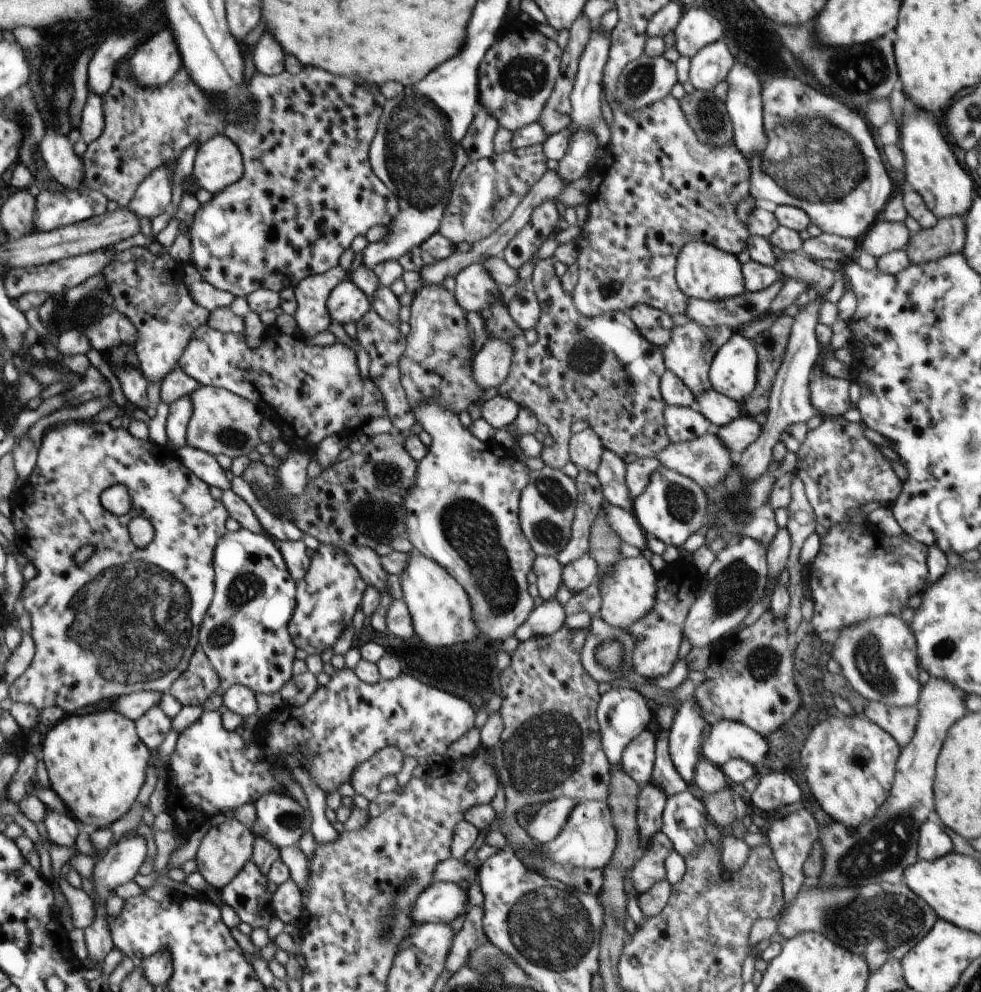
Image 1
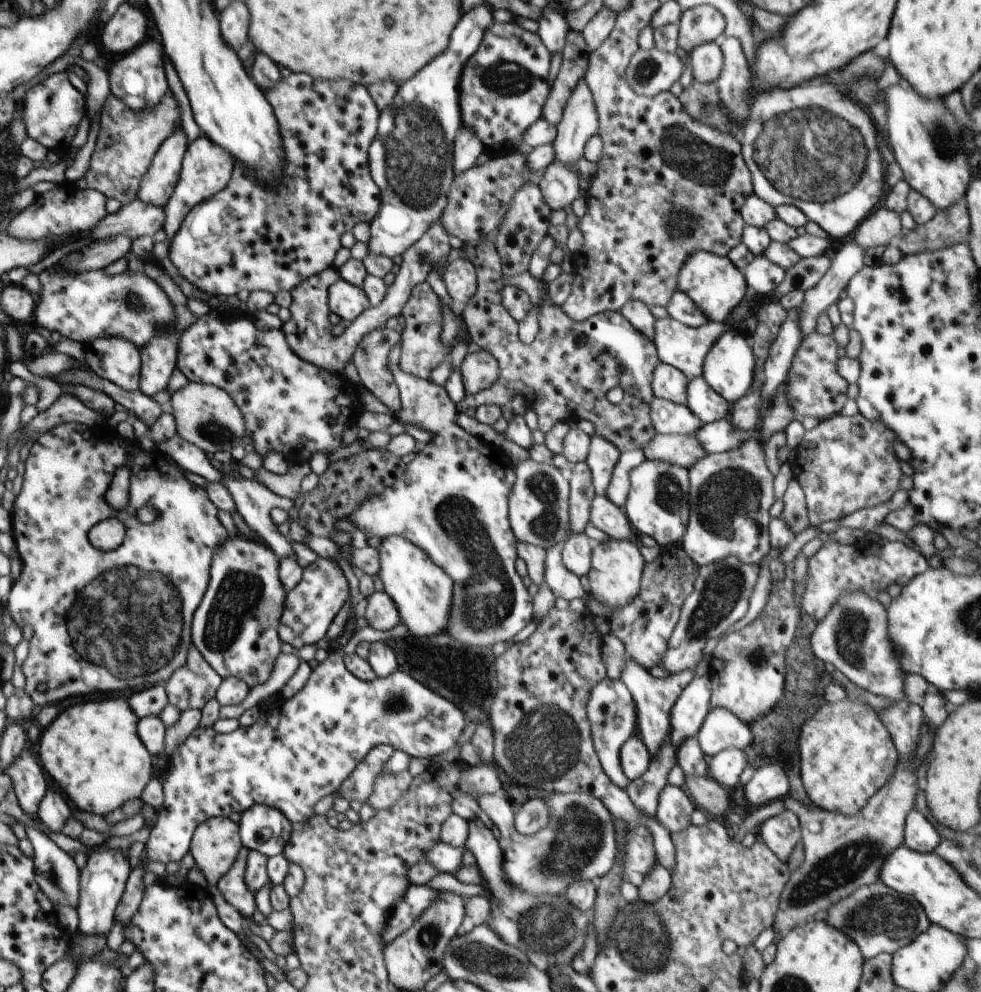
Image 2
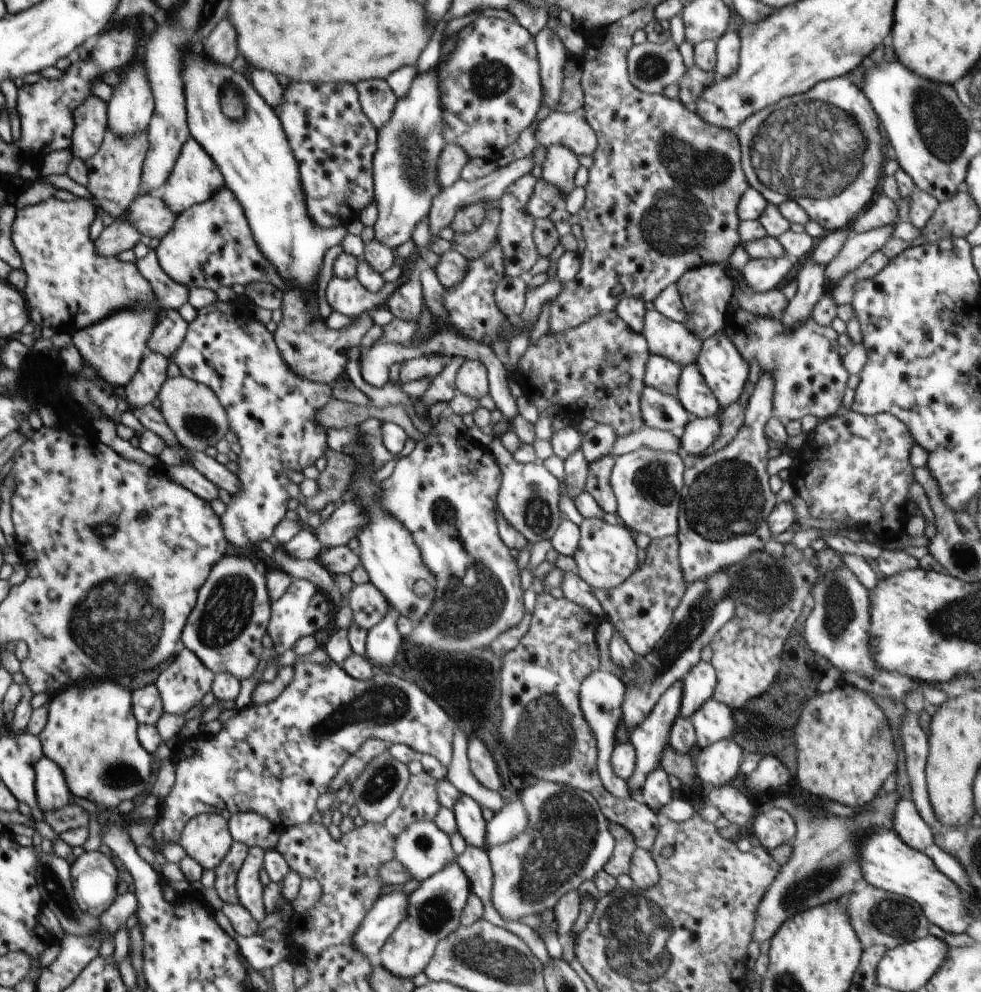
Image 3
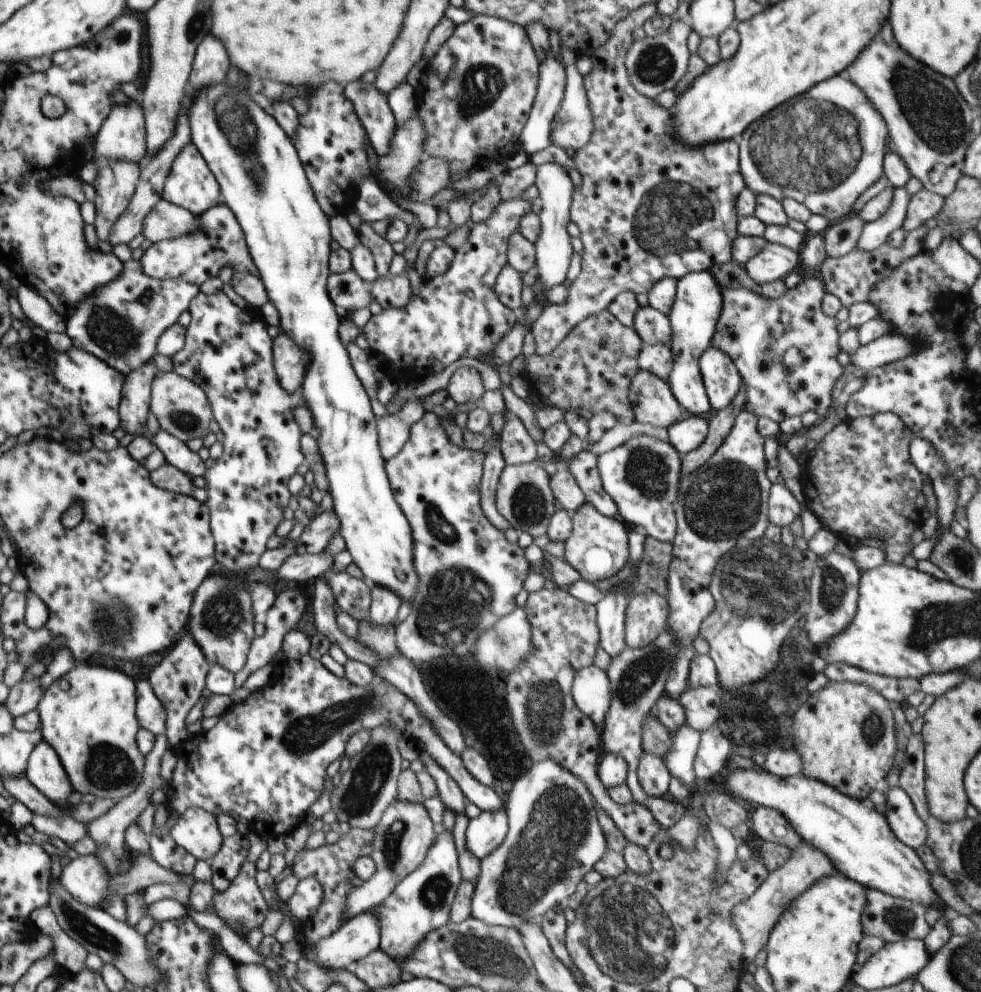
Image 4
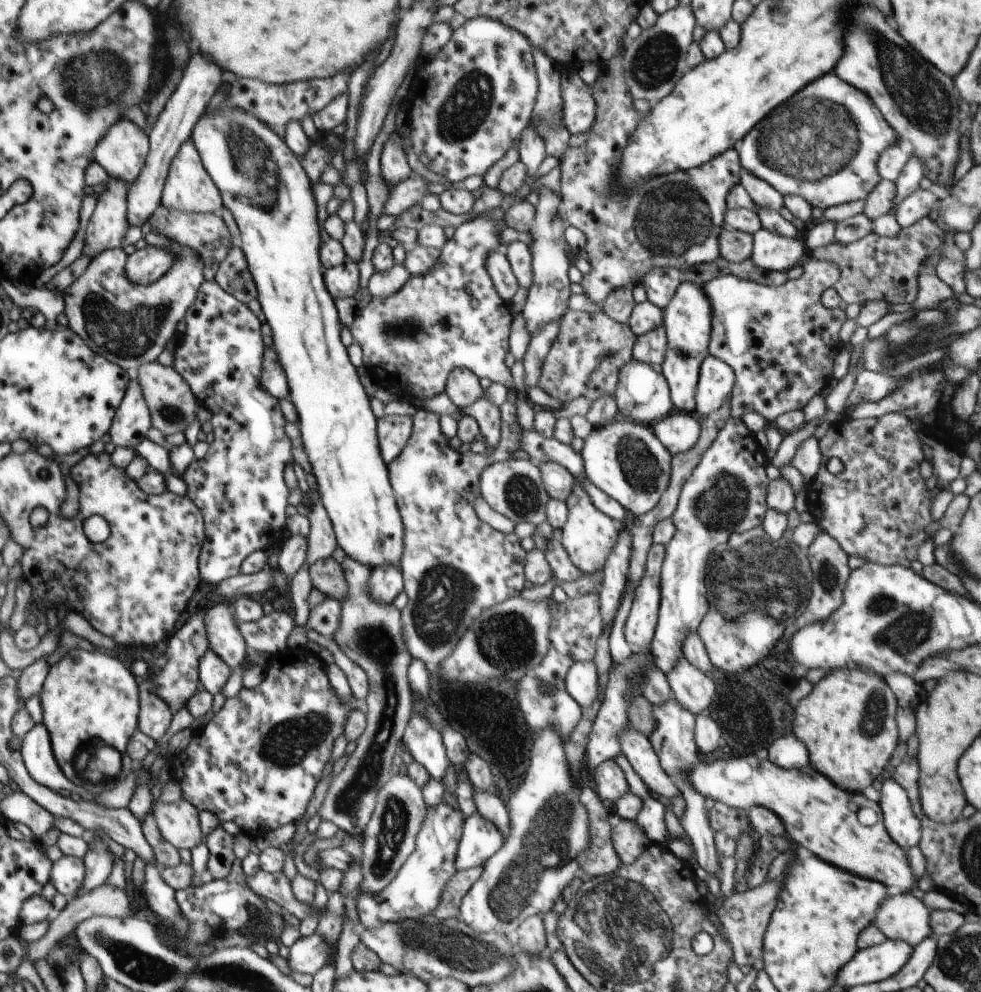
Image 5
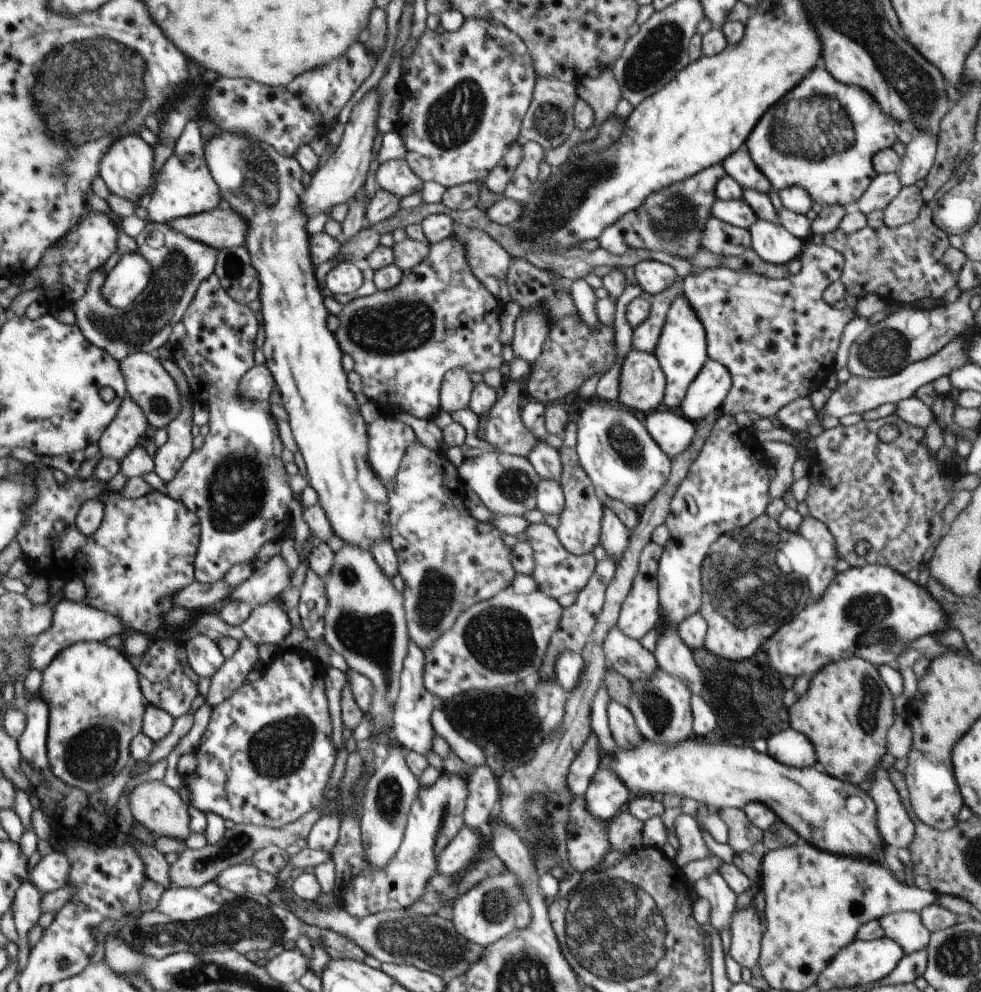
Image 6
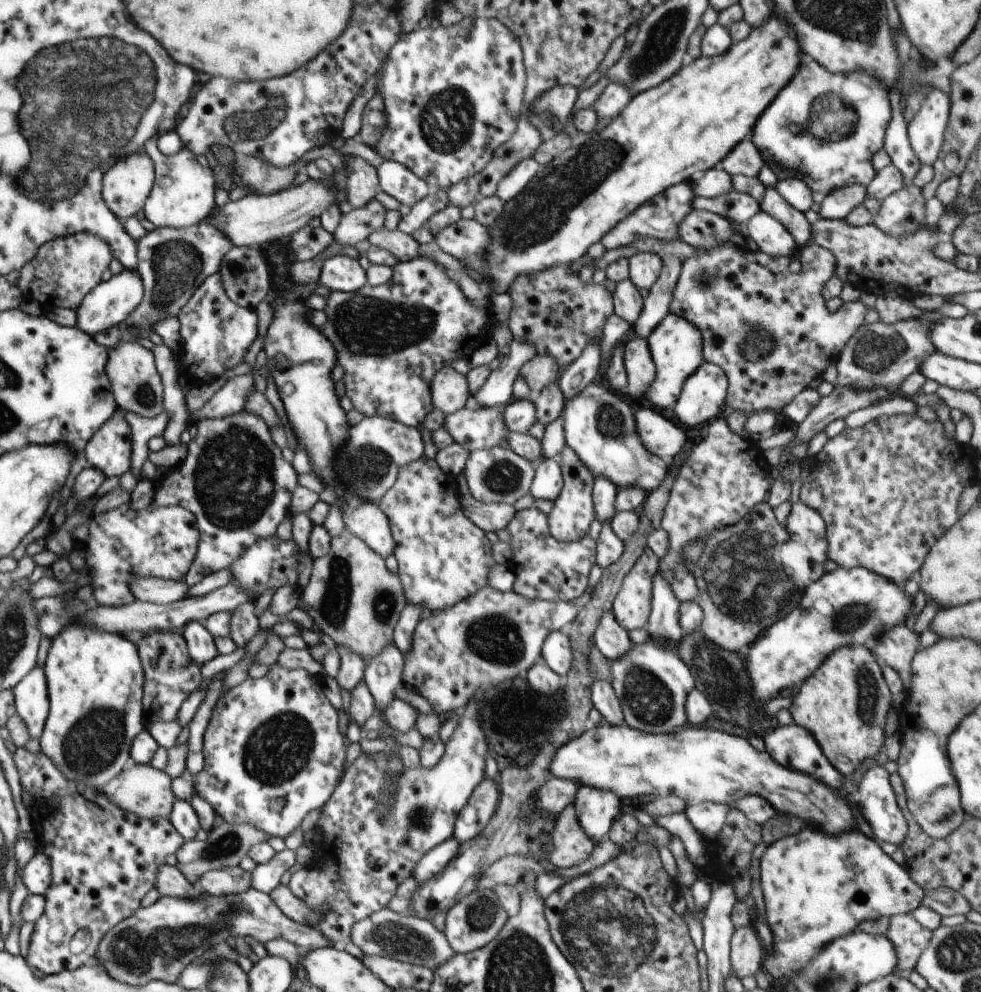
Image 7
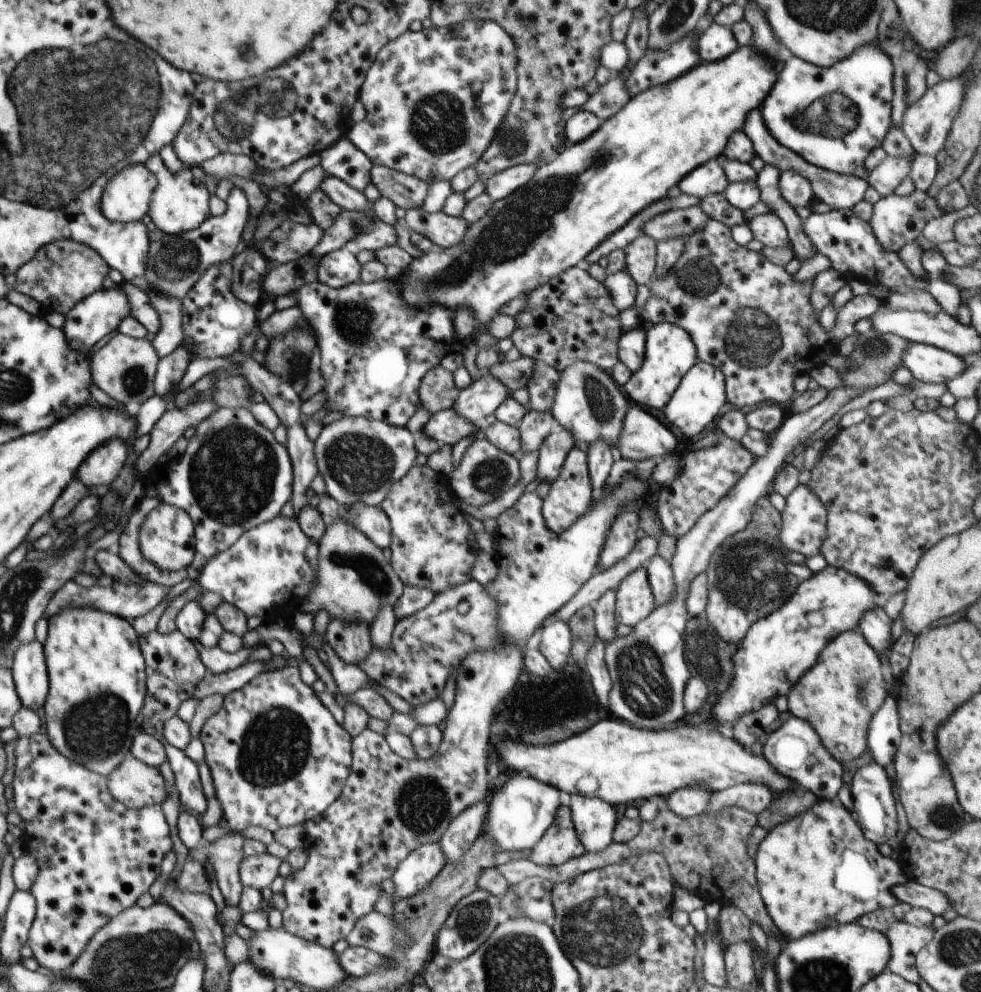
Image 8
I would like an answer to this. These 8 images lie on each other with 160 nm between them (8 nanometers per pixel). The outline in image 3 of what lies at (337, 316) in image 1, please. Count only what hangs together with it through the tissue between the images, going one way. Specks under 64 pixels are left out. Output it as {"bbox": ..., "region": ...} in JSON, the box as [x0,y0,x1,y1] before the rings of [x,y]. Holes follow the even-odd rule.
{"bbox":[326,257,419,318],"region":[[[408,257],[403,274],[398,280],[385,282],[385,285],[377,293],[371,293],[367,288],[364,288],[357,278],[343,279],[334,275],[326,288],[328,304],[332,310],[354,318],[362,313],[370,314],[370,312],[384,306],[384,302],[396,290],[396,287],[406,283],[409,278],[415,277],[419,271],[416,266],[417,262],[412,262],[411,257]]]}

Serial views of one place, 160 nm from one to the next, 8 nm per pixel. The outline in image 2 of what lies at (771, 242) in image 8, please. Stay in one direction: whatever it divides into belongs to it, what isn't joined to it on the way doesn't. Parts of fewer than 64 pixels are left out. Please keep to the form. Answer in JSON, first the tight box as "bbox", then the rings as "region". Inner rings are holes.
{"bbox":[745,256,785,294],"region":[[[765,256],[755,257],[747,266],[745,281],[750,290],[755,294],[772,294],[785,277],[785,270],[776,266]]]}

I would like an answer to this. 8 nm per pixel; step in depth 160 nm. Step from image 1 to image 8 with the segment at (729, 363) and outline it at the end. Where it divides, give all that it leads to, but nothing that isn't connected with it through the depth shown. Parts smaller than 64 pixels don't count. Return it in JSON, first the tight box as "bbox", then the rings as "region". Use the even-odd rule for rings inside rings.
{"bbox":[664,360,727,441],"region":[[[698,360],[678,384],[678,388],[664,408],[664,416],[672,426],[679,428],[686,438],[694,441],[714,427],[722,410],[727,406],[724,374],[718,368]]]}

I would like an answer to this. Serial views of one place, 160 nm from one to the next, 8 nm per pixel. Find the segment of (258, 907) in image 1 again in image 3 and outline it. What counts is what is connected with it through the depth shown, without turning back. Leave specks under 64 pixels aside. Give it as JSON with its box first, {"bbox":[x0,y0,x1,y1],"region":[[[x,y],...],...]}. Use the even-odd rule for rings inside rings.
{"bbox":[215,841,249,905],"region":[[[234,841],[228,854],[215,868],[215,889],[224,903],[238,905],[239,896],[235,887],[241,866],[246,862],[249,847]]]}

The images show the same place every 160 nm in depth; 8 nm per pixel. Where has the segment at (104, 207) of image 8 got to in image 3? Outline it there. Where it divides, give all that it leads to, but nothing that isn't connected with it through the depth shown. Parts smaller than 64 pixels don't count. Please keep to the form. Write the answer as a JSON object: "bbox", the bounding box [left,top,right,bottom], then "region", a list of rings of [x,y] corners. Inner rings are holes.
{"bbox":[107,64,156,136],"region":[[[142,64],[130,66],[107,102],[107,126],[118,136],[138,135],[149,128],[156,104],[150,76]]]}

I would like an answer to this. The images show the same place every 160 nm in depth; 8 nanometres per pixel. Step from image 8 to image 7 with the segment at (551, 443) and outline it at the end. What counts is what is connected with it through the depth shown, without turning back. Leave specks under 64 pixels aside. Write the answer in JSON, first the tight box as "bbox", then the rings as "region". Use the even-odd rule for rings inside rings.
{"bbox":[529,457,564,500],"region":[[[546,457],[535,465],[535,474],[529,493],[535,500],[556,500],[564,484],[558,458]]]}

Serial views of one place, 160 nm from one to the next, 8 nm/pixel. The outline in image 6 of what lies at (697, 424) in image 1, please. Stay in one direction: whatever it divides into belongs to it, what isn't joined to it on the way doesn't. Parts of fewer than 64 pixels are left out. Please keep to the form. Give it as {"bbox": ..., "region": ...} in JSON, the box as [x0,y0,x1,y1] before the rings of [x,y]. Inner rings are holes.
{"bbox":[617,350,666,414],"region":[[[632,350],[621,364],[617,400],[630,411],[650,414],[663,407],[666,383],[654,354]]]}

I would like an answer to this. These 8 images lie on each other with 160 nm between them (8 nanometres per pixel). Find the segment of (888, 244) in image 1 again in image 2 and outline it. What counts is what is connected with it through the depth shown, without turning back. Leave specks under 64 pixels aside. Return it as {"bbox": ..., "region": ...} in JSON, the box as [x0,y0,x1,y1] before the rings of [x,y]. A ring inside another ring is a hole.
{"bbox":[851,206,904,249],"region":[[[880,206],[880,209],[874,210],[859,224],[851,240],[864,249],[884,244],[888,246],[892,240],[899,239],[904,232],[900,224],[900,214]]]}

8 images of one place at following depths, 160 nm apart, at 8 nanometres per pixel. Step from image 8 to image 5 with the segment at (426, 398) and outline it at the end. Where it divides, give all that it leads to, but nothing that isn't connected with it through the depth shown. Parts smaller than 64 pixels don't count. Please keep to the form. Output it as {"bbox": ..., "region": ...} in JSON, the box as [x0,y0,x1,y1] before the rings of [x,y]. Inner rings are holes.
{"bbox":[445,367,485,408],"region":[[[454,367],[448,375],[445,391],[458,408],[473,405],[479,398],[484,397],[485,393],[478,376],[466,367]]]}

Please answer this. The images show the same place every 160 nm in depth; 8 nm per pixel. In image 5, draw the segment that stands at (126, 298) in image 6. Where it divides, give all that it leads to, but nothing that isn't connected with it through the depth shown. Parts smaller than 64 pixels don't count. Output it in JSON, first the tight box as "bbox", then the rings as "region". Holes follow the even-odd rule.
{"bbox":[125,245,176,286],"region":[[[148,245],[128,255],[125,273],[132,282],[148,286],[170,272],[176,260],[170,249]]]}

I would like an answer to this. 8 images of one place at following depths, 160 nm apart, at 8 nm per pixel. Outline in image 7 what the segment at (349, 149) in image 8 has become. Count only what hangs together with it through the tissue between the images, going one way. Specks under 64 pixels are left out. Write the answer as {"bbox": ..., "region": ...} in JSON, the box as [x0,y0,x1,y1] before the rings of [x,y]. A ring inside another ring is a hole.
{"bbox":[343,156,382,210],"region":[[[348,156],[343,163],[347,164],[346,205],[348,210],[366,206],[370,200],[382,191],[377,175],[377,168],[361,157]]]}

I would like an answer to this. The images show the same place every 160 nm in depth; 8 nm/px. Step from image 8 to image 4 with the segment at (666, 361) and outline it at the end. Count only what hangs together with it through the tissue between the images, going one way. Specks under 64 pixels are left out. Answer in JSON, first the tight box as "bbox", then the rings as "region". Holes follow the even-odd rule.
{"bbox":[667,271,722,417],"region":[[[710,271],[689,272],[677,279],[675,301],[668,316],[673,332],[671,351],[674,366],[667,383],[686,415],[709,417],[713,413],[699,367],[699,358],[711,345],[722,307],[721,286]]]}

